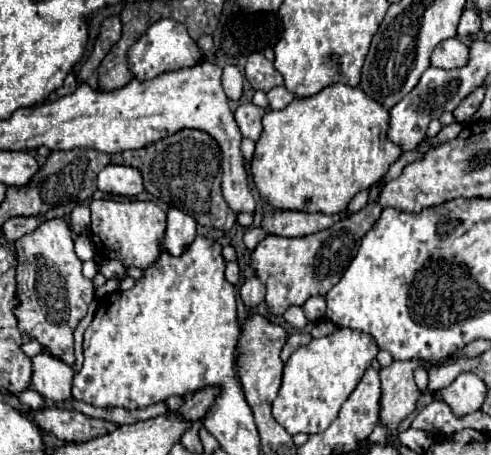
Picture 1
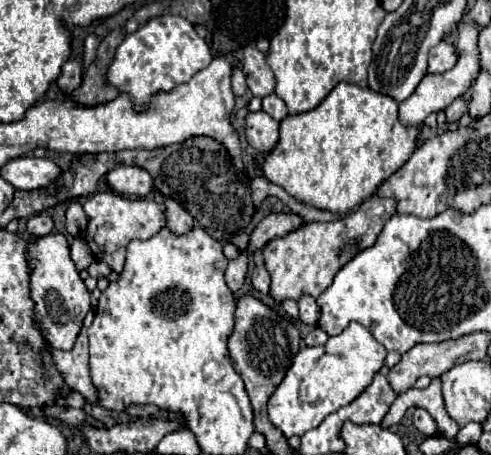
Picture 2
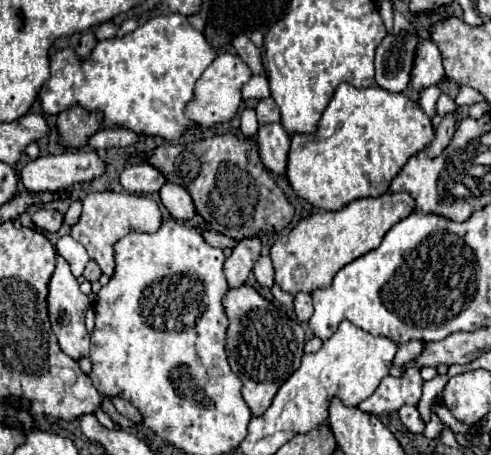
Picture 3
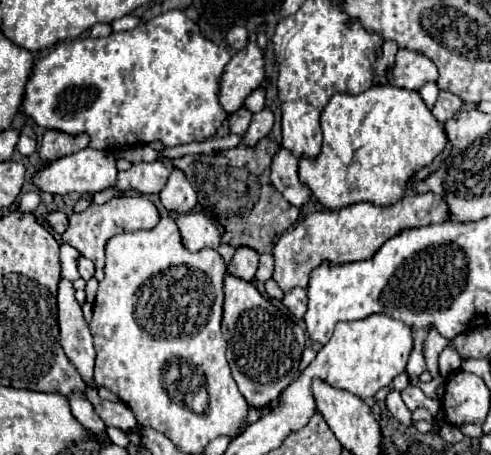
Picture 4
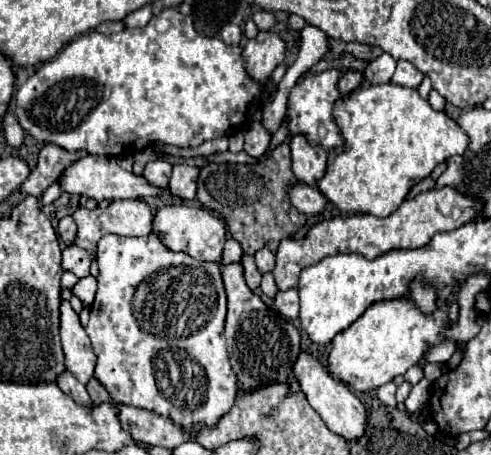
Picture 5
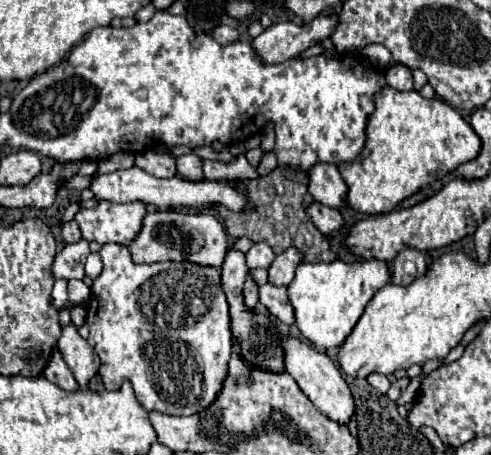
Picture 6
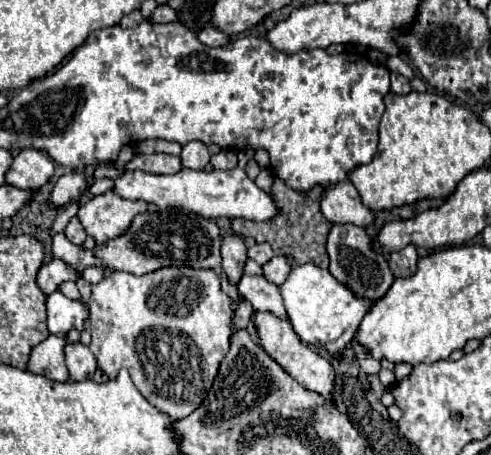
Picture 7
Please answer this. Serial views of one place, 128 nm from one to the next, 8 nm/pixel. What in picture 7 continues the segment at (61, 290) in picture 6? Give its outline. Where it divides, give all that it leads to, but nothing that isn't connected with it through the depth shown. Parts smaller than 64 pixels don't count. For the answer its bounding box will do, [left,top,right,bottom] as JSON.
[46,290,88,336]

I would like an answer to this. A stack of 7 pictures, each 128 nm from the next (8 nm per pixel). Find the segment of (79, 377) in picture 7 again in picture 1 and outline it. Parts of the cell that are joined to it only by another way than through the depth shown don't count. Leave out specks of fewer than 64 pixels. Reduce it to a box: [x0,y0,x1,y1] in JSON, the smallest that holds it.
[14,218,94,364]

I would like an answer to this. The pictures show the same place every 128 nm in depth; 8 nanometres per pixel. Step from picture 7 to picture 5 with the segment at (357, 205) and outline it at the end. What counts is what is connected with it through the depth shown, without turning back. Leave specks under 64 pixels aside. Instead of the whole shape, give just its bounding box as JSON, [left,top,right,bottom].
[290,134,326,186]

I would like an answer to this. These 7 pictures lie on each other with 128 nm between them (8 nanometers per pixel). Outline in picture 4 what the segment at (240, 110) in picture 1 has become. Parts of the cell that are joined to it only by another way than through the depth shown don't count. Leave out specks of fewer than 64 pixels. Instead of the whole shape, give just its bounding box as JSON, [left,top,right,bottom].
[272,146,310,206]

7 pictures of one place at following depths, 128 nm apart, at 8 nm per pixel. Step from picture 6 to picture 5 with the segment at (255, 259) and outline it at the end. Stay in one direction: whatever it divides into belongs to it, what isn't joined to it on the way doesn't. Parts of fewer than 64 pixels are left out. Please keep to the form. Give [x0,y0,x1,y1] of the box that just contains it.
[254,248,274,274]

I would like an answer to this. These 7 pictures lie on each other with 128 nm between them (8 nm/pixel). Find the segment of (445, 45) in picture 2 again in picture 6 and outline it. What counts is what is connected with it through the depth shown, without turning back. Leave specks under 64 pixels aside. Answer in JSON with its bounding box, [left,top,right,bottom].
[386,64,414,90]

